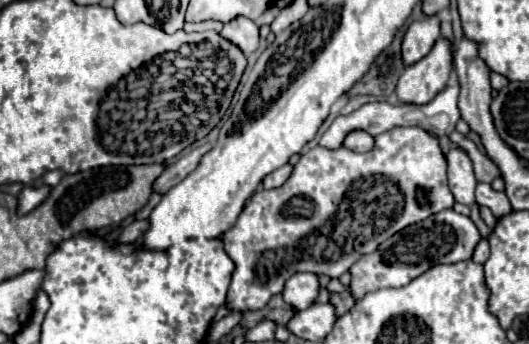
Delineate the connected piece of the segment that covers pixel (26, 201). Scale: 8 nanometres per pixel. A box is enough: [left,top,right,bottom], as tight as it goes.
[18,185,50,215]

